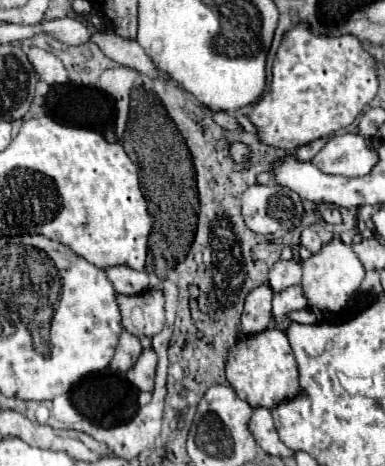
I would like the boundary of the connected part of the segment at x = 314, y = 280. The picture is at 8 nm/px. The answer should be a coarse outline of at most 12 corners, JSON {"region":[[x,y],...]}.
{"region":[[338,236],[304,260],[310,306],[338,312],[366,268]]}

